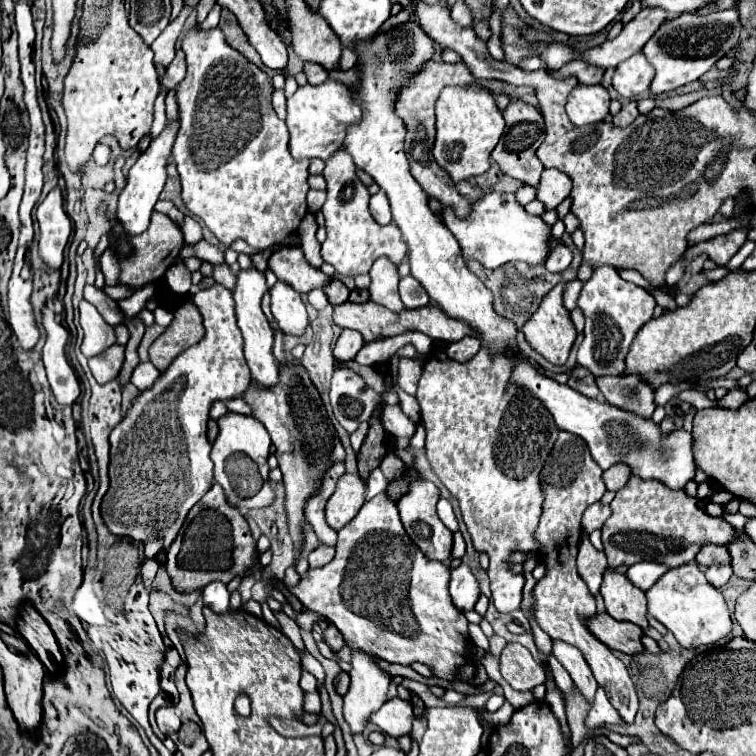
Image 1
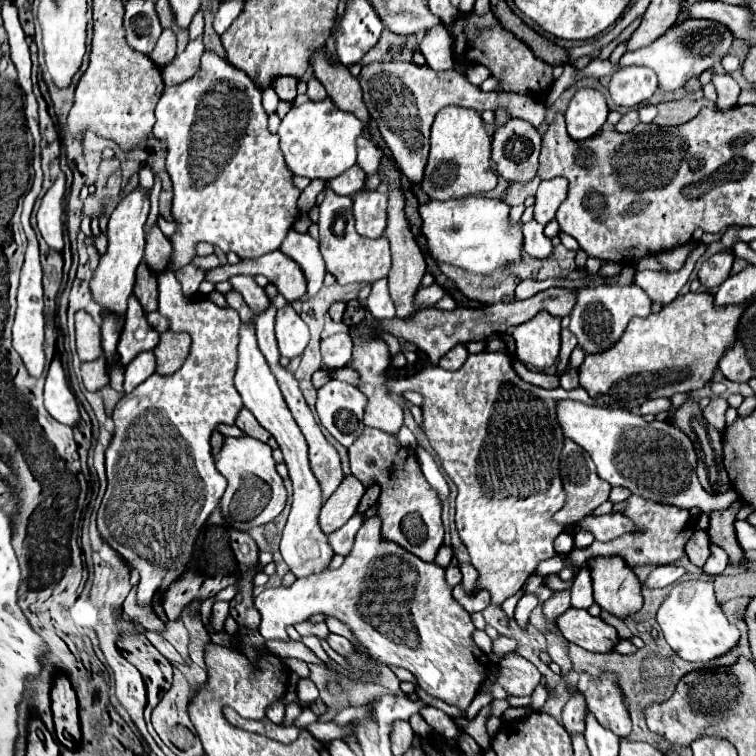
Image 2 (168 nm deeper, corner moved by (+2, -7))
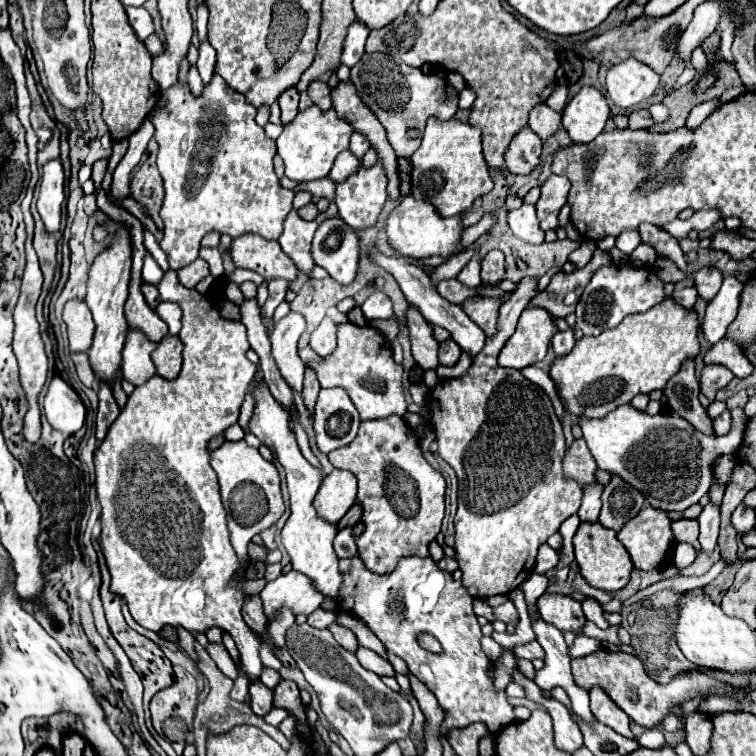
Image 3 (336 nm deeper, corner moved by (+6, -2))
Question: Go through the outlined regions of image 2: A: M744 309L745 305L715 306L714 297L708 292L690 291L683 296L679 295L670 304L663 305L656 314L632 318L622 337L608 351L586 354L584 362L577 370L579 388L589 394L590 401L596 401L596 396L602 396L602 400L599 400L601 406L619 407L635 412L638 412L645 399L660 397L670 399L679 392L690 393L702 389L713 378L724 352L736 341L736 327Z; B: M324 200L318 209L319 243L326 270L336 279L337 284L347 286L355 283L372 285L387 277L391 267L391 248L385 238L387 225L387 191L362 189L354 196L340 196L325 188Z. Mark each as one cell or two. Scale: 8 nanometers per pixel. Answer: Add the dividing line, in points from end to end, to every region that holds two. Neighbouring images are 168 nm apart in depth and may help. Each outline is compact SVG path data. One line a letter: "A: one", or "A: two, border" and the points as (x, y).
A: one
B: two, border (352, 197), (351, 209), (355, 229), (361, 235), (370, 238), (384, 235)

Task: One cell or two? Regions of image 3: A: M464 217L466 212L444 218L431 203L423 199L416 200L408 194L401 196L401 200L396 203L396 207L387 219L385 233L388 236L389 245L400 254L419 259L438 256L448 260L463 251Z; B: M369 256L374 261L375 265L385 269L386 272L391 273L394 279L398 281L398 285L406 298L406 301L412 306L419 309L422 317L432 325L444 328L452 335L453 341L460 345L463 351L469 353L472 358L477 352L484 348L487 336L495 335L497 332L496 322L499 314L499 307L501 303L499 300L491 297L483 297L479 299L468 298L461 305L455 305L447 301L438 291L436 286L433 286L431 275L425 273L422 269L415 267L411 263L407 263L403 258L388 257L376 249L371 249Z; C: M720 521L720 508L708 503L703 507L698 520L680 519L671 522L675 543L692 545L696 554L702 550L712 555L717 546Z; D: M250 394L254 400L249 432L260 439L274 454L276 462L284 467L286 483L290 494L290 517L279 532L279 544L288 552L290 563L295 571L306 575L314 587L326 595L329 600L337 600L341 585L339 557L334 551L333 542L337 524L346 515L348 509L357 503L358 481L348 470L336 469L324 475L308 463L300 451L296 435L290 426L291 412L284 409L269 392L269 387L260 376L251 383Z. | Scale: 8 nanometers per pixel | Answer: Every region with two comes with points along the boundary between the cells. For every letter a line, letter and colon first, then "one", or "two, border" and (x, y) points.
A: one
B: two, border (461, 305), (463, 312), (487, 335)
C: two, border (697, 520), (698, 542), (701, 549)
D: two, border (325, 475), (319, 484), (319, 488), (312, 501), (312, 506), (320, 517), (336, 525)

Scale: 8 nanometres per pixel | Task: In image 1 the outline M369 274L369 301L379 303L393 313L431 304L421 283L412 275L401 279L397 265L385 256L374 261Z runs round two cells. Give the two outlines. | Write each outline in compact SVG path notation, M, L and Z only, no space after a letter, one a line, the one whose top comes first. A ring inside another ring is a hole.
M383 256L374 261L370 268L371 283L368 286L369 301L379 303L393 313L405 311L405 303L400 298L398 267Z
M408 275L399 281L399 292L400 298L403 299L405 307L408 309L417 309L417 307L431 304L428 292L412 275Z

